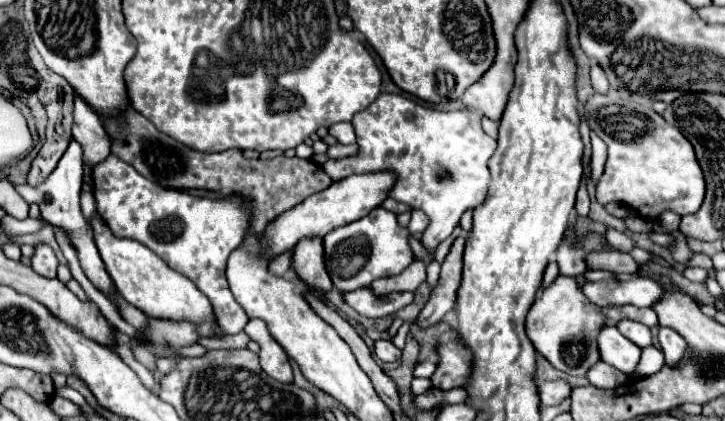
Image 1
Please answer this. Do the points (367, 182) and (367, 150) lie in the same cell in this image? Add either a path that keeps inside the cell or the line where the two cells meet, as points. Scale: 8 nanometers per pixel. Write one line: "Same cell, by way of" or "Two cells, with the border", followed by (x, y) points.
Two cells, with the border (333, 182), (340, 181), (340, 179), (350, 175), (390, 170), (397, 173), (398, 180), (392, 191), (390, 191), (389, 198)

